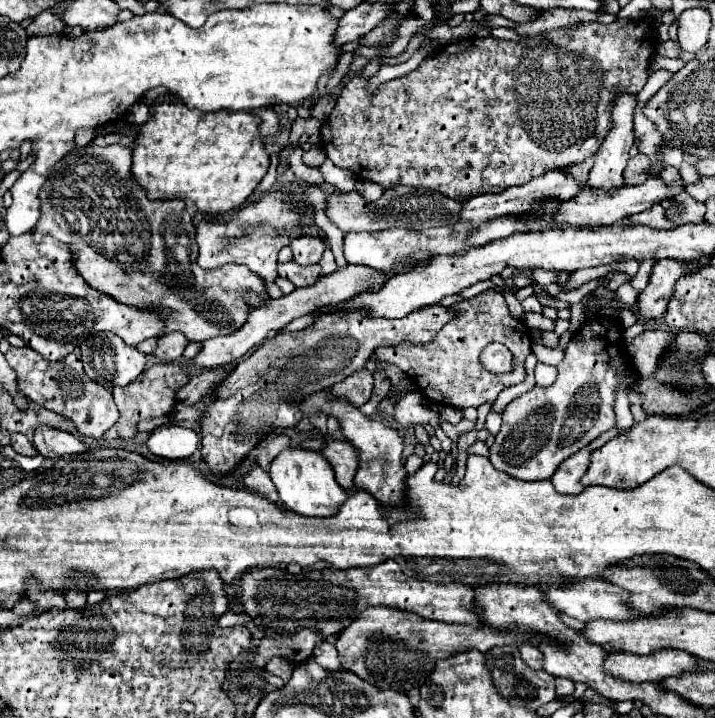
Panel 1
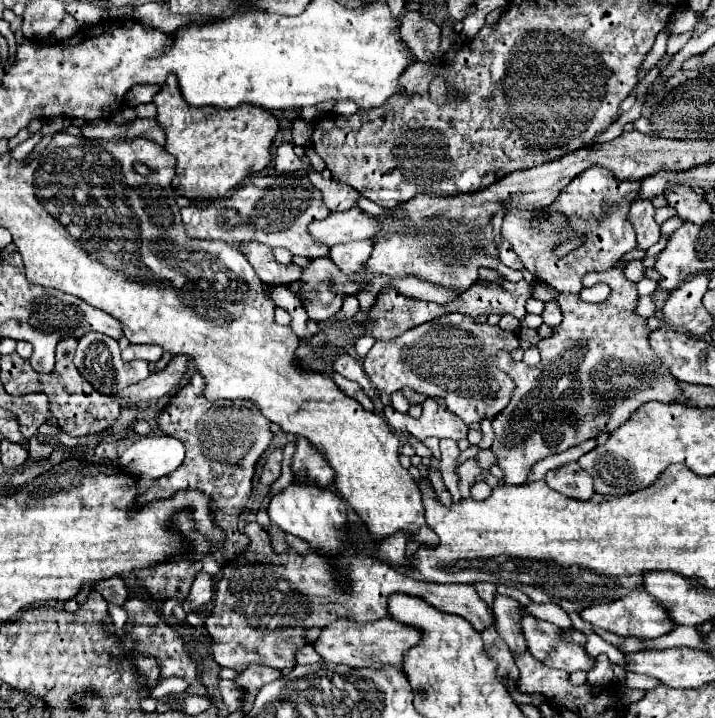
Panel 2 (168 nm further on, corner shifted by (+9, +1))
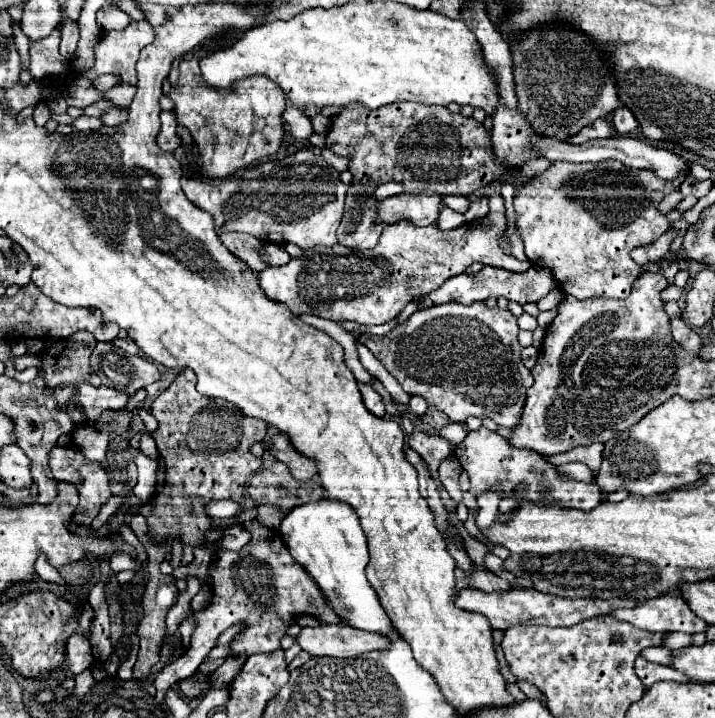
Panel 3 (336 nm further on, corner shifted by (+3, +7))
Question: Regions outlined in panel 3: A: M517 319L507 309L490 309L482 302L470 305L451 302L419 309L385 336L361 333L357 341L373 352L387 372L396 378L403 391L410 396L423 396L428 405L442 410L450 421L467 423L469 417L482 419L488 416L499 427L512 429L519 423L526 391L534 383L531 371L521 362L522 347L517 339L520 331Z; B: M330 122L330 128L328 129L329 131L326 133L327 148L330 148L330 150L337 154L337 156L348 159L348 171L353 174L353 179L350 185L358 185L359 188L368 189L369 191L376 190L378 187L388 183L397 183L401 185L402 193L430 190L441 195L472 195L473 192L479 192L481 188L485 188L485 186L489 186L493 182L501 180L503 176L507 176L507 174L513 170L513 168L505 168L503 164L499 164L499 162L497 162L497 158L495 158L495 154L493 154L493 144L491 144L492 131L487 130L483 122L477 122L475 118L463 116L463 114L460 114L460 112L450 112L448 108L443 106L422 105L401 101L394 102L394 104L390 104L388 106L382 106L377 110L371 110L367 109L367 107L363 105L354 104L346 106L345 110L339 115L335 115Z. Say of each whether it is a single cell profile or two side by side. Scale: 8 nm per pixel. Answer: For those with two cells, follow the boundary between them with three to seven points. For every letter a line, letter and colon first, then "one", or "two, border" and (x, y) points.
A: one
B: one

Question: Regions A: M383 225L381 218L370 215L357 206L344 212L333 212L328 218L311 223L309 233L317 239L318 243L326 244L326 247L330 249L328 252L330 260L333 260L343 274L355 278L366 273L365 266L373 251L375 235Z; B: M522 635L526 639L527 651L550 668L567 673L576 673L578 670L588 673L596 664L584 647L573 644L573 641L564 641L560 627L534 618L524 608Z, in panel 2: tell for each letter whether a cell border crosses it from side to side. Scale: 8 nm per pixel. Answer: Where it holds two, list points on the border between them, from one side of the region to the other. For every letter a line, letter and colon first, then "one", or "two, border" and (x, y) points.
A: two, border (374, 240), (372, 238), (365, 238), (345, 241), (336, 243), (330, 249)
B: one

